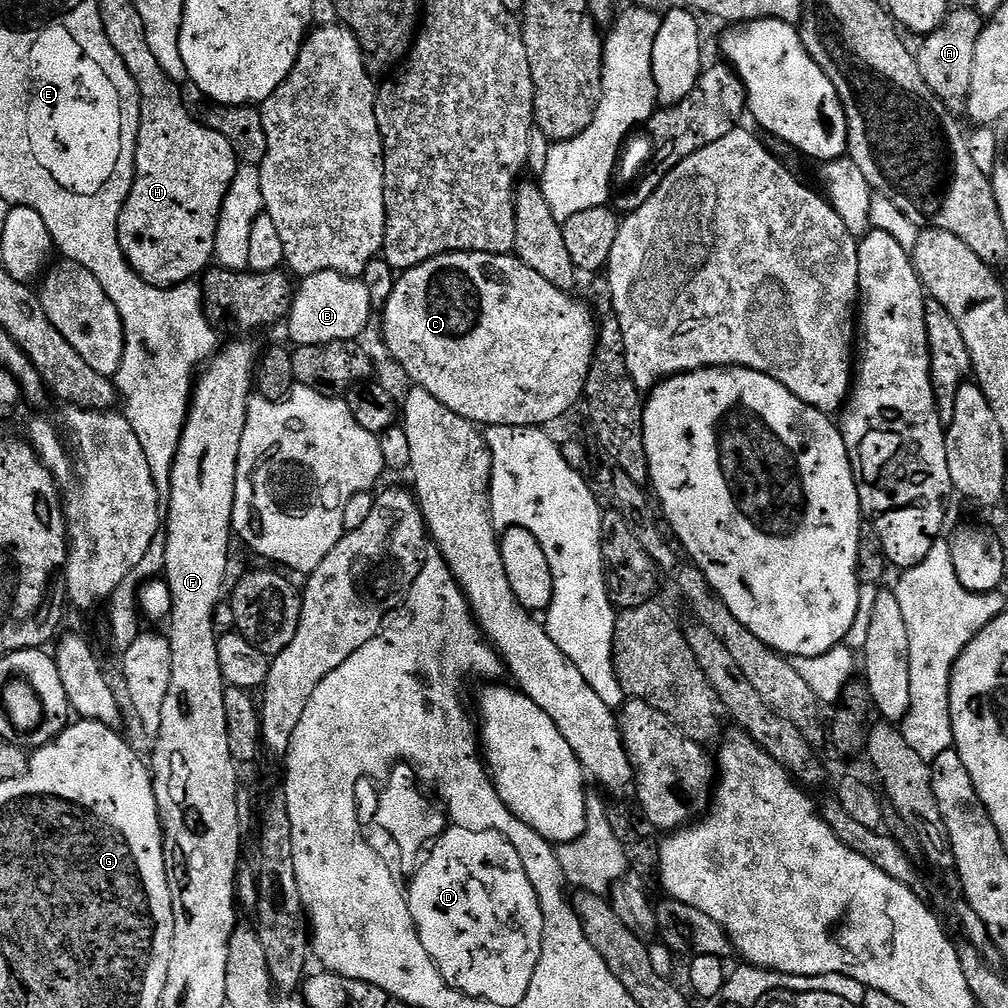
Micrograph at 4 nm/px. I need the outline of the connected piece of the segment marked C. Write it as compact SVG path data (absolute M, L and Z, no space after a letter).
M447 252L441 256L430 258L418 266L401 271L400 281L392 288L388 301L384 304L384 344L388 352L400 363L400 368L412 379L411 383L424 388L438 402L442 402L454 414L462 414L462 418L471 420L477 426L514 426L515 428L534 428L549 426L560 420L575 404L581 403L584 394L584 383L590 374L590 366L596 349L598 320L593 309L587 303L575 300L572 292L558 290L558 286L550 286L542 274L530 270L514 254L499 252Z

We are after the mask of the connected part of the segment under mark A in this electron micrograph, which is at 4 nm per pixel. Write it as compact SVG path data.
M953 7L935 30L923 37L924 44L915 53L922 78L930 86L932 95L945 102L963 101L970 90L970 78L974 78L974 50L978 46L982 17L974 7Z

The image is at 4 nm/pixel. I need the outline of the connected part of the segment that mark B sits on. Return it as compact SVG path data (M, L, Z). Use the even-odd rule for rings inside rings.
M319 272L303 277L295 289L286 326L293 345L325 344L343 340L359 341L372 316L372 292L363 279L337 272Z

